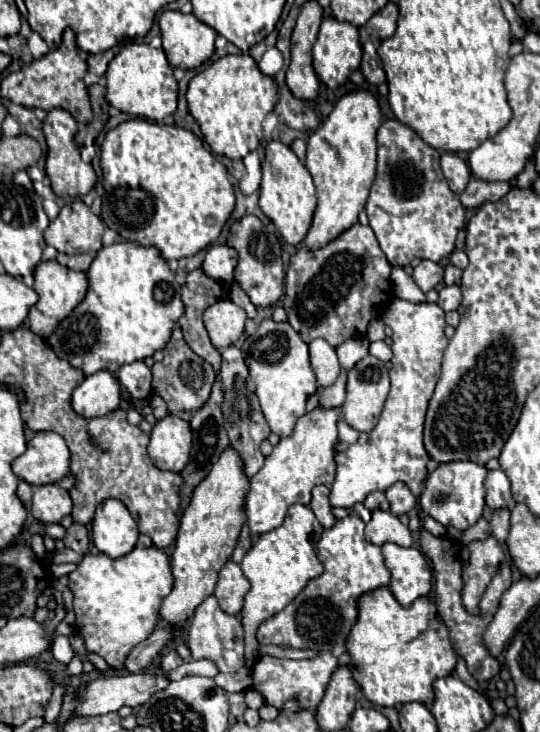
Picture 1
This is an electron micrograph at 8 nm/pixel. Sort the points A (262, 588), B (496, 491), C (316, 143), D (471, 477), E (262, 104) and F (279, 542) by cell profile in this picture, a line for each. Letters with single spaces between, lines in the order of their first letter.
A F
B
C
D
E

